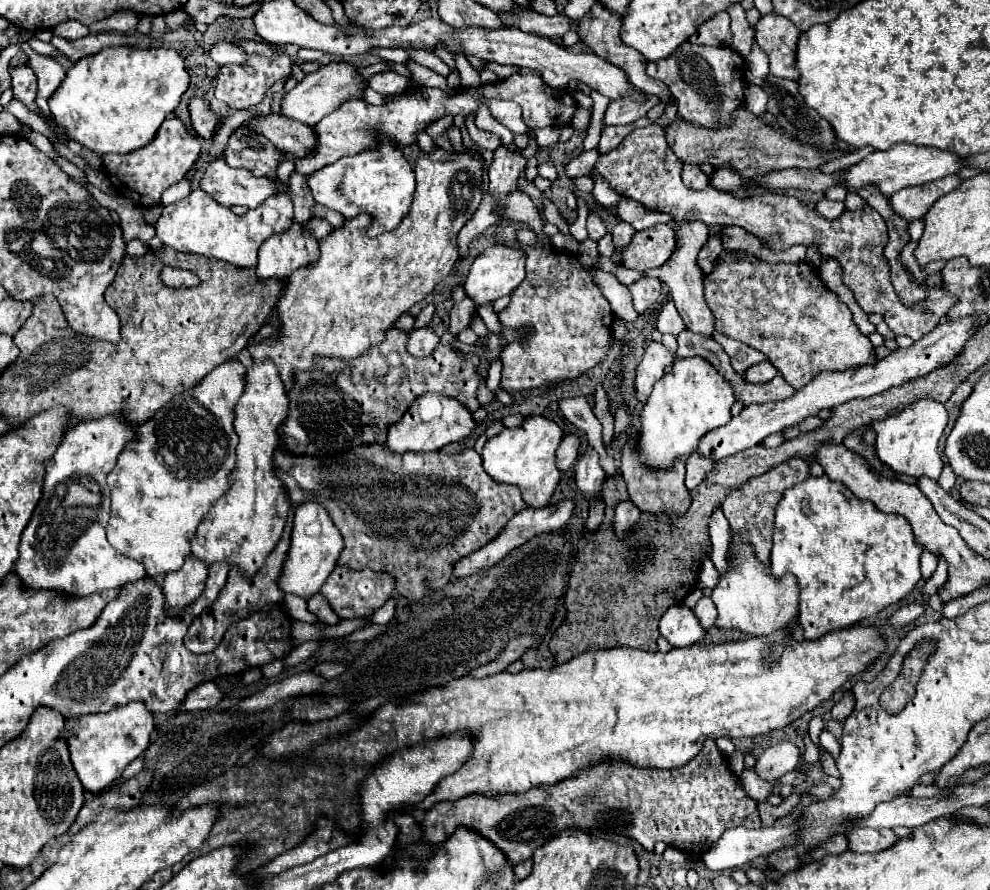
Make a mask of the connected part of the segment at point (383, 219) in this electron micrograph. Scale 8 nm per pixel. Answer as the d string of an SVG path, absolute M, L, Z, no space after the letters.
M380 136L380 142L374 150L344 156L334 164L328 164L326 168L320 168L318 172L310 174L306 180L314 200L344 214L344 218L354 218L356 214L362 212L374 216L374 222L368 228L370 236L394 230L408 214L416 190L412 164L404 158L402 150L396 148L384 136Z

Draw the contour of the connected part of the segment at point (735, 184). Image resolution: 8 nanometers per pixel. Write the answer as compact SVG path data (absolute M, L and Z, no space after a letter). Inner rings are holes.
M726 166L714 170L714 174L710 178L710 184L724 192L738 192L742 188L742 184L746 184L746 182L750 182L750 180L740 178L738 172L734 172L732 168L726 168Z

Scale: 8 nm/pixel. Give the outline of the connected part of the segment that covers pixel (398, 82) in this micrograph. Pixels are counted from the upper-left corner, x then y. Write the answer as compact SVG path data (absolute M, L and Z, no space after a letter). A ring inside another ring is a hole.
M390 70L390 72L384 72L384 74L372 76L368 82L370 82L370 88L376 90L378 94L382 94L382 96L394 96L394 94L402 94L406 90L408 78L404 78L398 72Z

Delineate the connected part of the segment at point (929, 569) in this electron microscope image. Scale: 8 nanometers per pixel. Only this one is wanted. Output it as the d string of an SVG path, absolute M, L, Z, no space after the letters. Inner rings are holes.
M924 550L922 552L922 576L930 578L932 572L936 570L936 564L938 564L938 556L932 554L932 552L928 552L928 550Z

